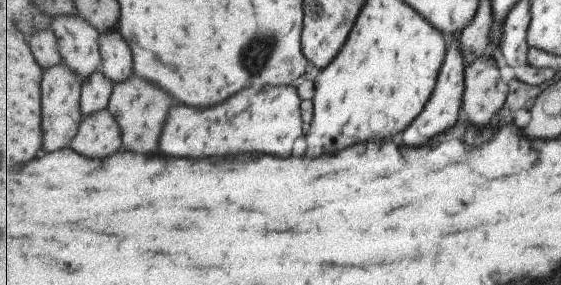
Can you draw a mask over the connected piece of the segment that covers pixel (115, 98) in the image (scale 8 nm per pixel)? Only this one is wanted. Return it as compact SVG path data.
M132 74L126 82L114 84L109 111L120 122L124 134L124 146L142 154L156 152L158 140L160 140L160 126L164 126L172 104L174 104L174 98L168 92L164 92L164 88L148 80L142 80L136 74Z

